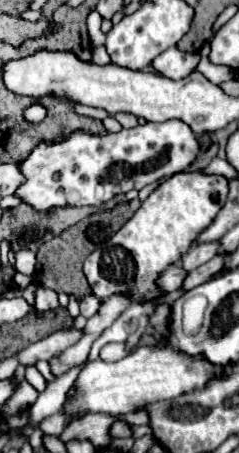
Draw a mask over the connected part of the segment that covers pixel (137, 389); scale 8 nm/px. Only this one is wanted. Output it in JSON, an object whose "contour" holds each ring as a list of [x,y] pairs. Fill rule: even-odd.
{"contour":[[[137,347],[127,357],[107,363],[97,359],[89,363],[77,377],[77,395],[65,403],[67,417],[83,411],[105,411],[111,415],[131,413],[161,399],[173,399],[181,393],[199,389],[211,377],[213,365],[199,357],[185,357],[171,347]]]}

